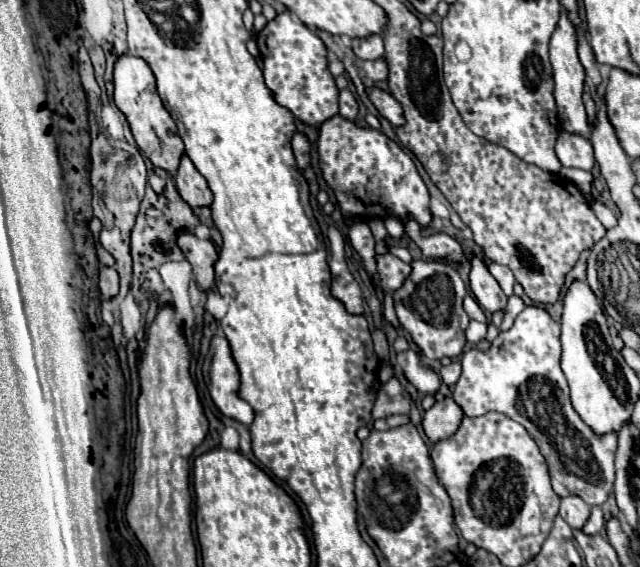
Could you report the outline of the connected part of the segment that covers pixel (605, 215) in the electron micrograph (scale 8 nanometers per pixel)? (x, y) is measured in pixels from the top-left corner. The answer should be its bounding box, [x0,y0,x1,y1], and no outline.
[591,201,617,227]

